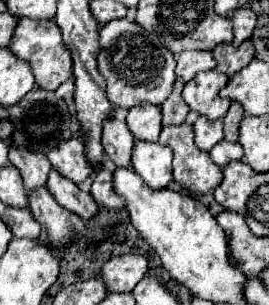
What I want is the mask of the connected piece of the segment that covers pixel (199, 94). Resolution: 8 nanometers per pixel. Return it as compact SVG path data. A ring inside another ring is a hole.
M208 70L196 74L194 80L190 80L184 86L184 100L190 106L190 110L206 116L208 120L220 120L230 108L230 98L222 98L220 90L228 84L228 76L218 70Z

